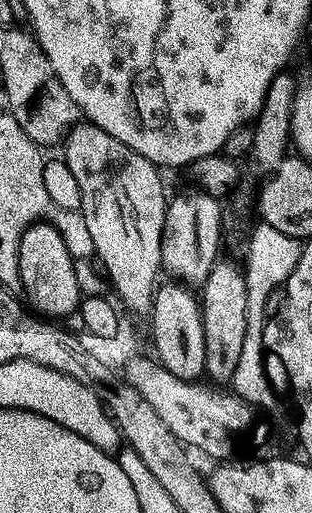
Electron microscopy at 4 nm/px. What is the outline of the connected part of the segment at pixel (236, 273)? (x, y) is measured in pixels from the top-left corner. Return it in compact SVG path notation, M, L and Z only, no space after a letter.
M226 258L216 260L209 270L206 282L201 285L201 307L205 330L206 375L215 380L230 381L233 370L237 370L237 358L241 358L241 346L245 346L247 277L244 269L240 265L238 268Z

